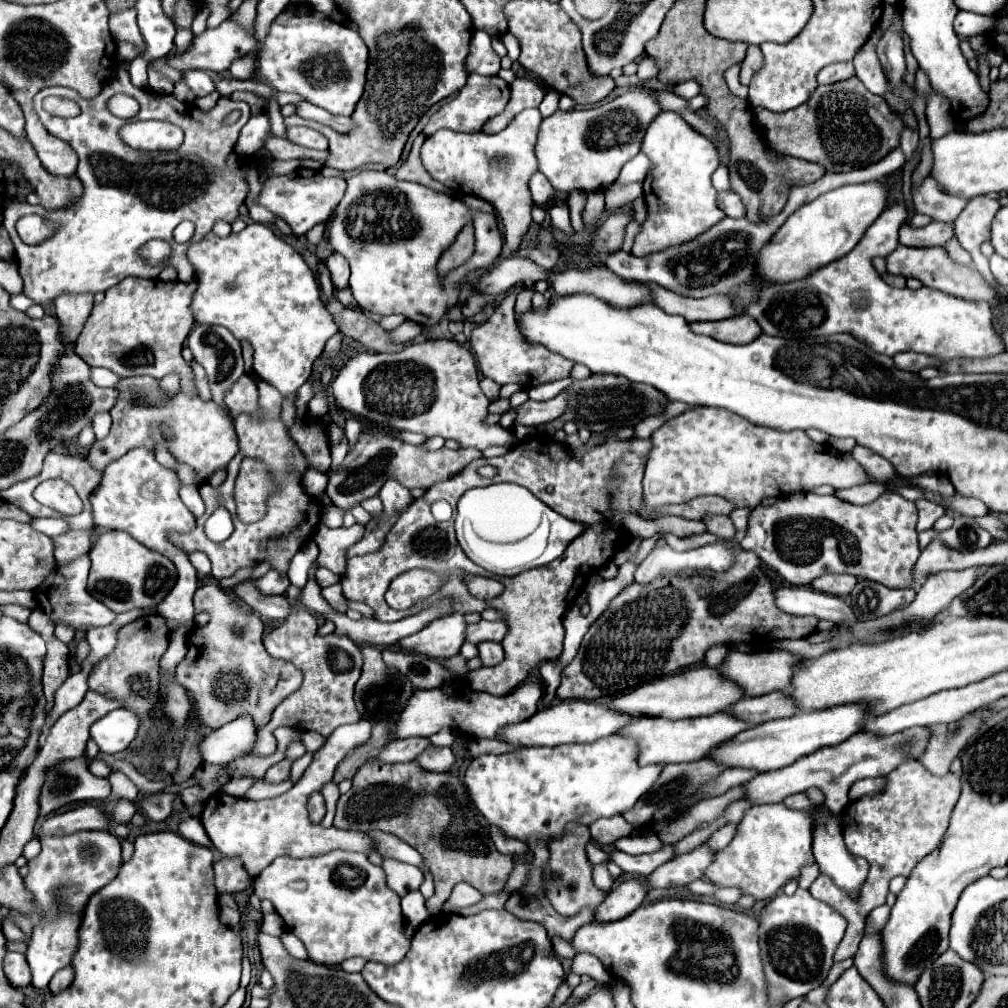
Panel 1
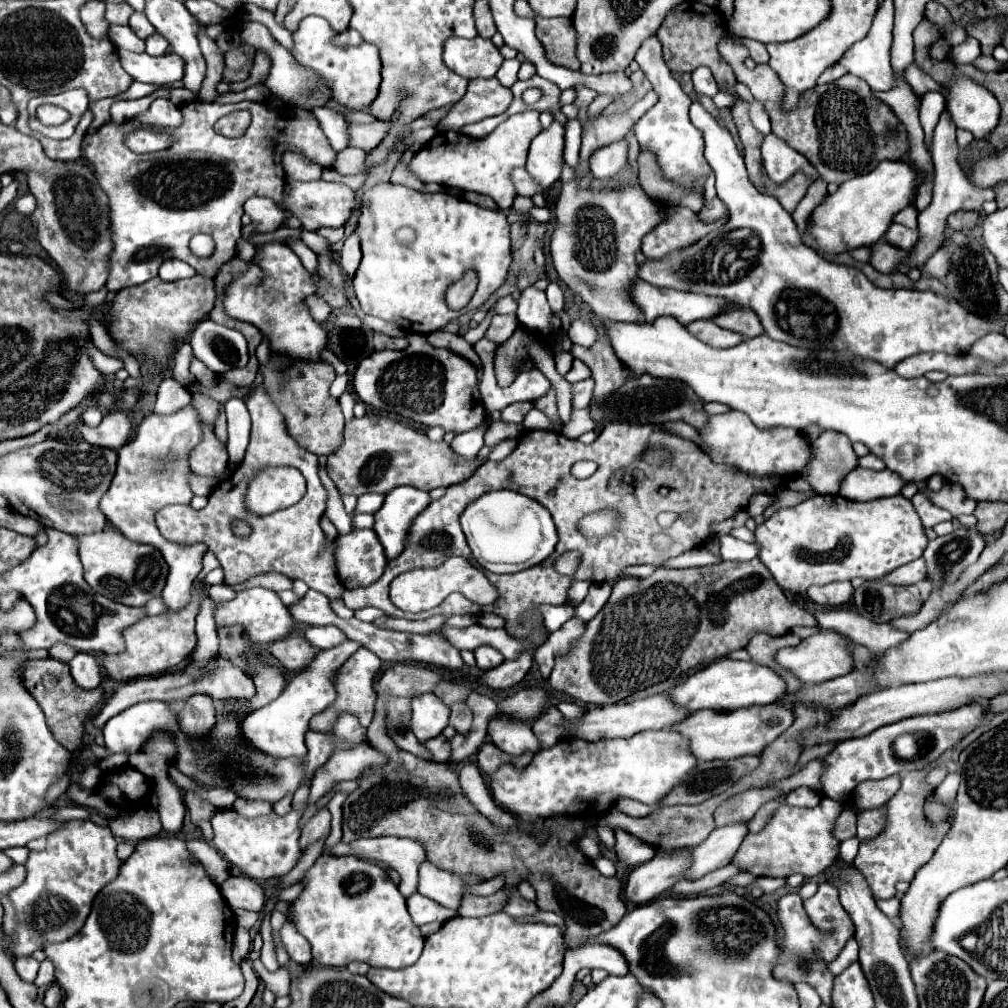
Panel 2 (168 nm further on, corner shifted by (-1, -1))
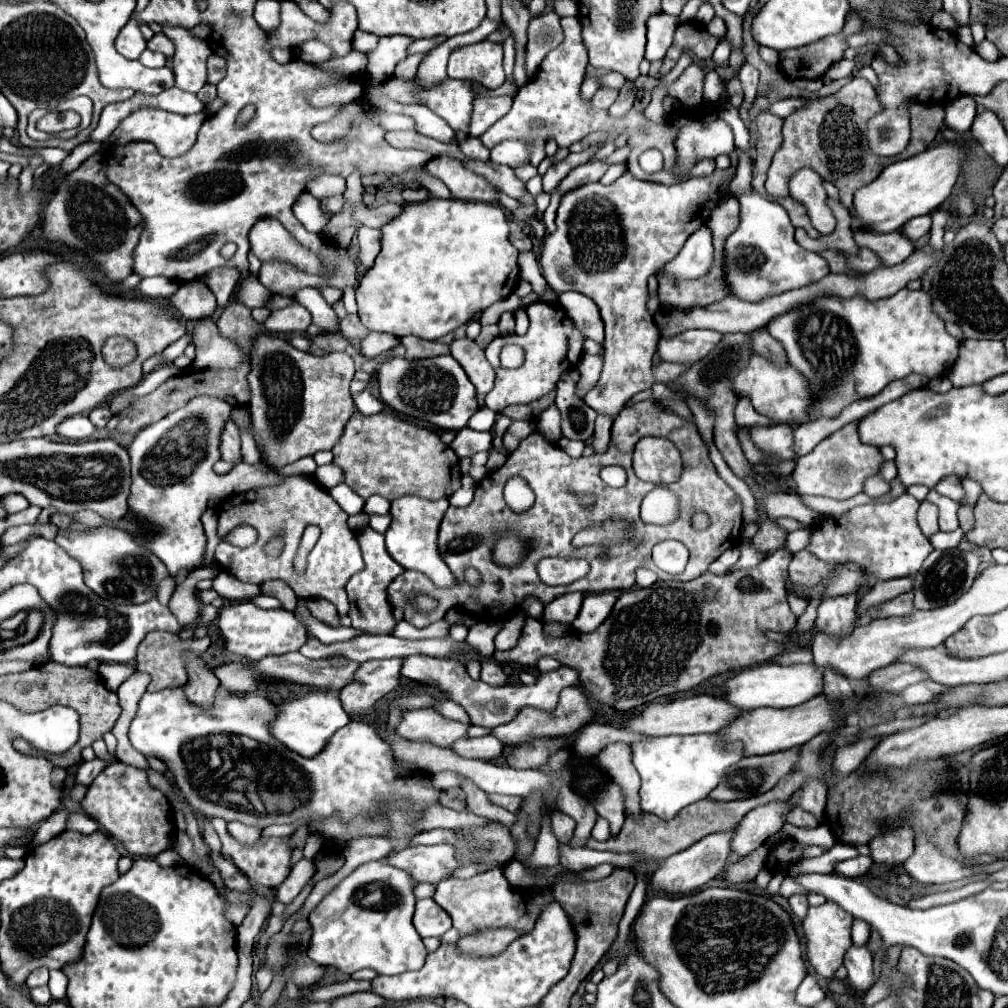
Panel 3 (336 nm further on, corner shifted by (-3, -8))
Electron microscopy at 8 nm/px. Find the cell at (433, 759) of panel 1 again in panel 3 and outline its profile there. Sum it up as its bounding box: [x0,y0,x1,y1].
[493,686,595,746]

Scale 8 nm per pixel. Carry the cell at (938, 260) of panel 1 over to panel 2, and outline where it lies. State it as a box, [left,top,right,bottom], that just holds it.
[871,243,909,273]

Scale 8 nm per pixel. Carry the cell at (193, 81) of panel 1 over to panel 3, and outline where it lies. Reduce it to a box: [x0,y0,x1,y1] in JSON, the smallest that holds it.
[163,28,213,94]

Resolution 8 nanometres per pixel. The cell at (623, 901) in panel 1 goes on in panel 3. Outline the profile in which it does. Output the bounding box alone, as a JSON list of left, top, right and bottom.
[651,828,735,894]

